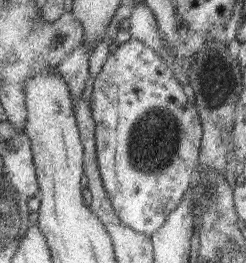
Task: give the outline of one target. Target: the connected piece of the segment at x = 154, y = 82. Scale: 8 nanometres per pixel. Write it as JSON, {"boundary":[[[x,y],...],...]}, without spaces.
{"boundary":[[[131,37],[129,41],[121,43],[115,52],[109,53],[107,62],[103,64],[103,69],[97,74],[93,82],[93,91],[91,94],[91,107],[93,107],[93,117],[95,122],[99,122],[99,164],[103,166],[103,182],[107,182],[107,193],[110,195],[111,203],[117,211],[119,218],[131,229],[139,231],[146,235],[153,235],[166,224],[167,217],[171,212],[181,204],[183,196],[189,184],[191,184],[191,176],[199,164],[199,140],[201,140],[202,120],[197,116],[197,110],[193,110],[193,104],[187,100],[187,96],[183,94],[183,86],[175,80],[173,76],[175,72],[157,56],[157,52],[153,51],[141,39]]]}

